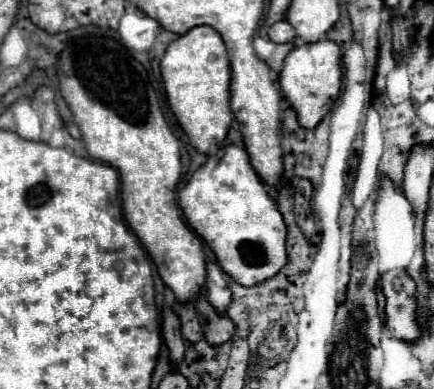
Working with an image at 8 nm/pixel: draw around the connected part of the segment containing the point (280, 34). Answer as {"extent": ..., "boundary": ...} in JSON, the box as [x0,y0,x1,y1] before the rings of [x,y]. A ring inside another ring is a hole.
{"extent":[269,20,295,42],"boundary":[[[279,20],[269,28],[269,38],[273,42],[293,42],[295,30],[287,20]]]}

